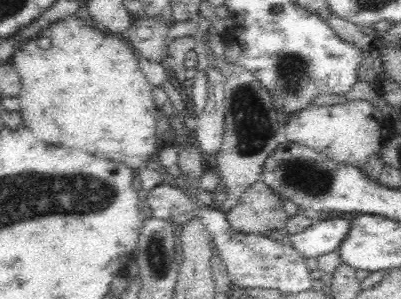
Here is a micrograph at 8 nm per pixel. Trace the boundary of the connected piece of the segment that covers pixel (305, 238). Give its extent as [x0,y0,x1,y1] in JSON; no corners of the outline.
[287,218,351,259]

